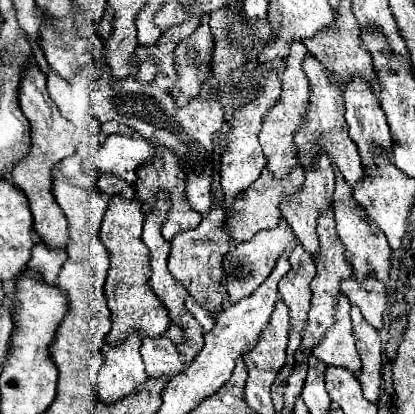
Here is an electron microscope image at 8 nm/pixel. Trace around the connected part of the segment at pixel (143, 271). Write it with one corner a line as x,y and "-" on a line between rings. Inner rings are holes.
110,197
100,229
100,239
110,253
110,269
104,285
104,295
112,313
112,329
106,337
110,345
122,343
132,333
136,333
140,339
160,337
170,327
164,305
156,299
156,295
152,295
152,291
148,291
148,247
144,247
140,239
142,223
144,215
136,199

